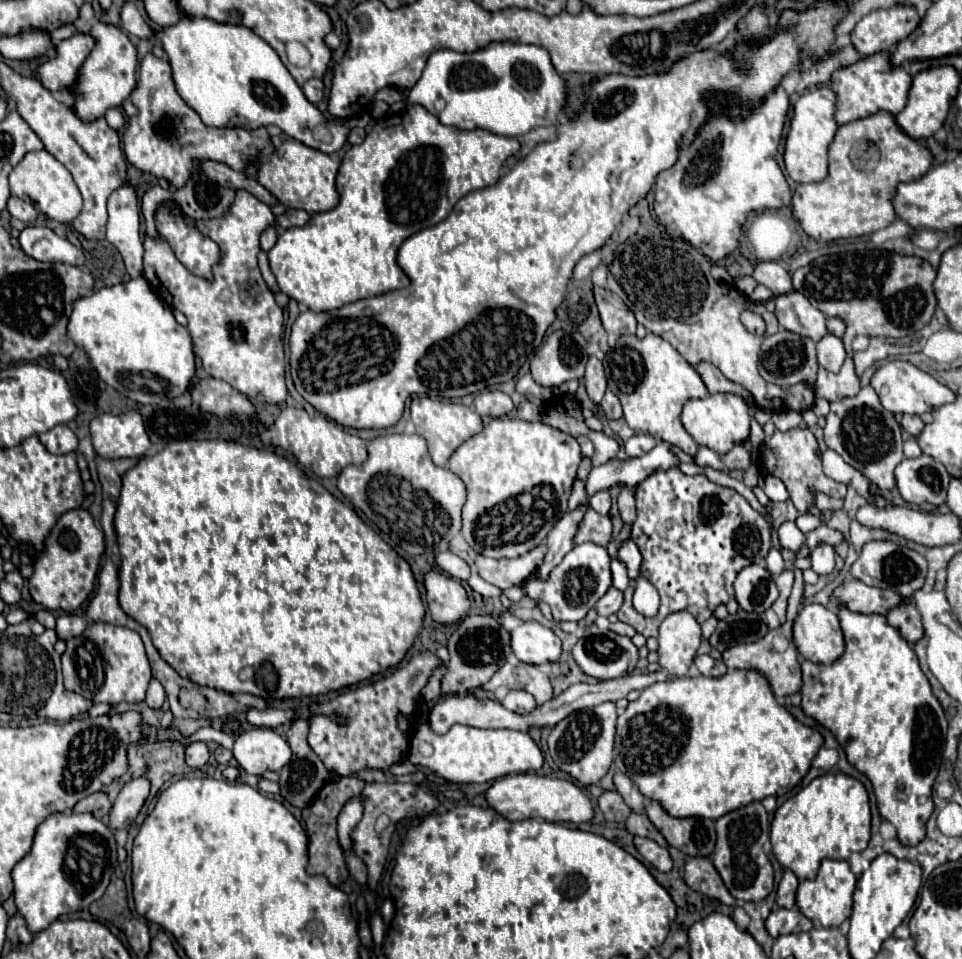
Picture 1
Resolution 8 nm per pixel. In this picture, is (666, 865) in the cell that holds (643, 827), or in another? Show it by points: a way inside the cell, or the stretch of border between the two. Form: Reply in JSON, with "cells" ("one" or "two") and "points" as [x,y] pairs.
{"cells":"two","points":[[633,836],[647,837],[648,839],[652,839],[652,841],[658,843],[660,847],[669,848]]}

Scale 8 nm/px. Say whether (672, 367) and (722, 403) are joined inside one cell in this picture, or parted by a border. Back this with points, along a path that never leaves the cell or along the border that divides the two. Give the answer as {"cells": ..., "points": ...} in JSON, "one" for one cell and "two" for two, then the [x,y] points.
{"cells":"two","points":[[699,446],[692,439],[688,431],[684,429],[680,421],[680,415],[686,401],[690,399],[703,399],[709,394]]}

